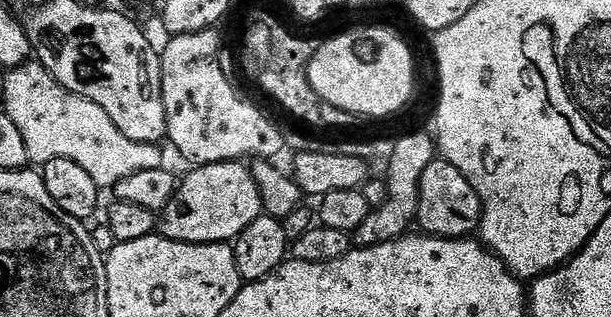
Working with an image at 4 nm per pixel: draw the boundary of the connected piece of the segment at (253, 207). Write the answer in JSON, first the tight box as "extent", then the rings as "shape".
{"extent":[158,162,263,243],"shape":[[[246,162],[205,163],[192,166],[190,170],[191,172],[184,179],[182,176],[181,182],[175,188],[174,197],[171,198],[166,209],[161,212],[161,218],[158,220],[158,230],[167,239],[182,243],[231,243],[263,214],[259,186]]]}

